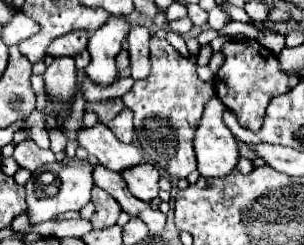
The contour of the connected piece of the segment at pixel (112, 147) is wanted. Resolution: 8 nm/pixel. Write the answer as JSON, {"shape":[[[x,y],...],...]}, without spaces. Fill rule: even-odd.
{"shape":[[[96,122],[92,128],[80,126],[76,132],[76,142],[80,148],[90,152],[100,160],[102,166],[120,172],[134,164],[144,162],[140,150],[132,144],[122,144],[106,124]]]}

